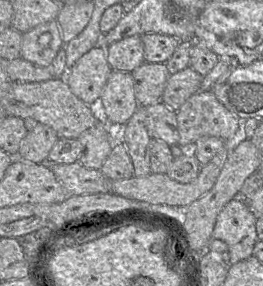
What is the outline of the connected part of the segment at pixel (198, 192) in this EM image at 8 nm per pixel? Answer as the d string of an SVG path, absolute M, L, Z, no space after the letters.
M225 142L224 147L211 159L211 161L206 165L201 166L196 179L187 184L177 182L168 177L167 174L151 173L147 176L132 177L127 180L111 181L111 192L124 198L130 198L131 200L151 204L167 204L178 209L185 209L191 203L205 195L214 186L229 153L229 146Z

